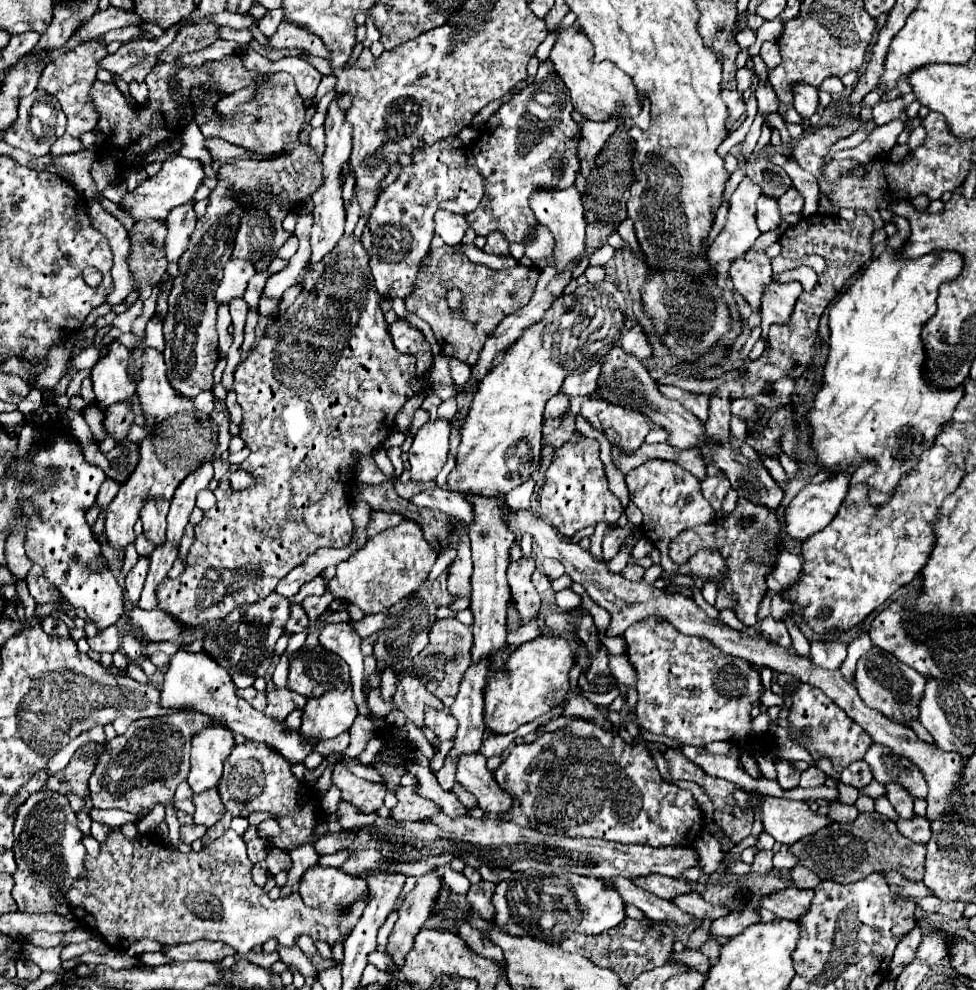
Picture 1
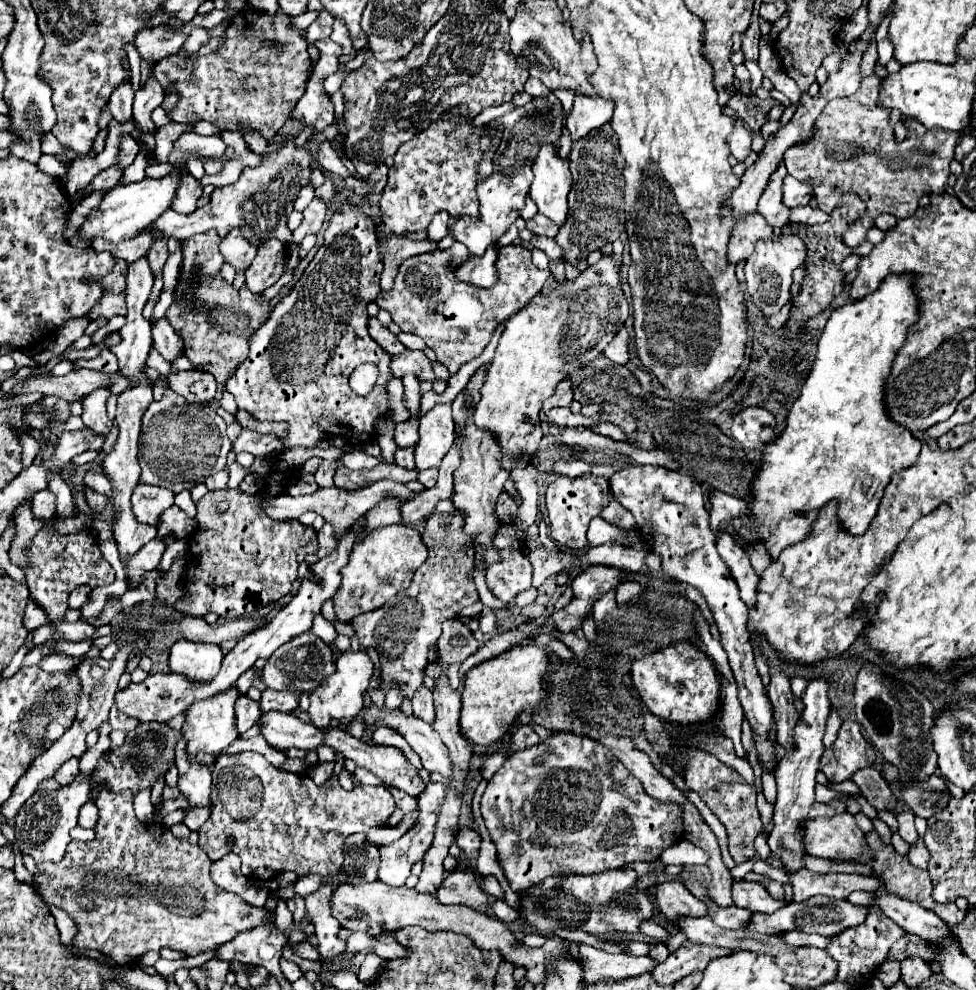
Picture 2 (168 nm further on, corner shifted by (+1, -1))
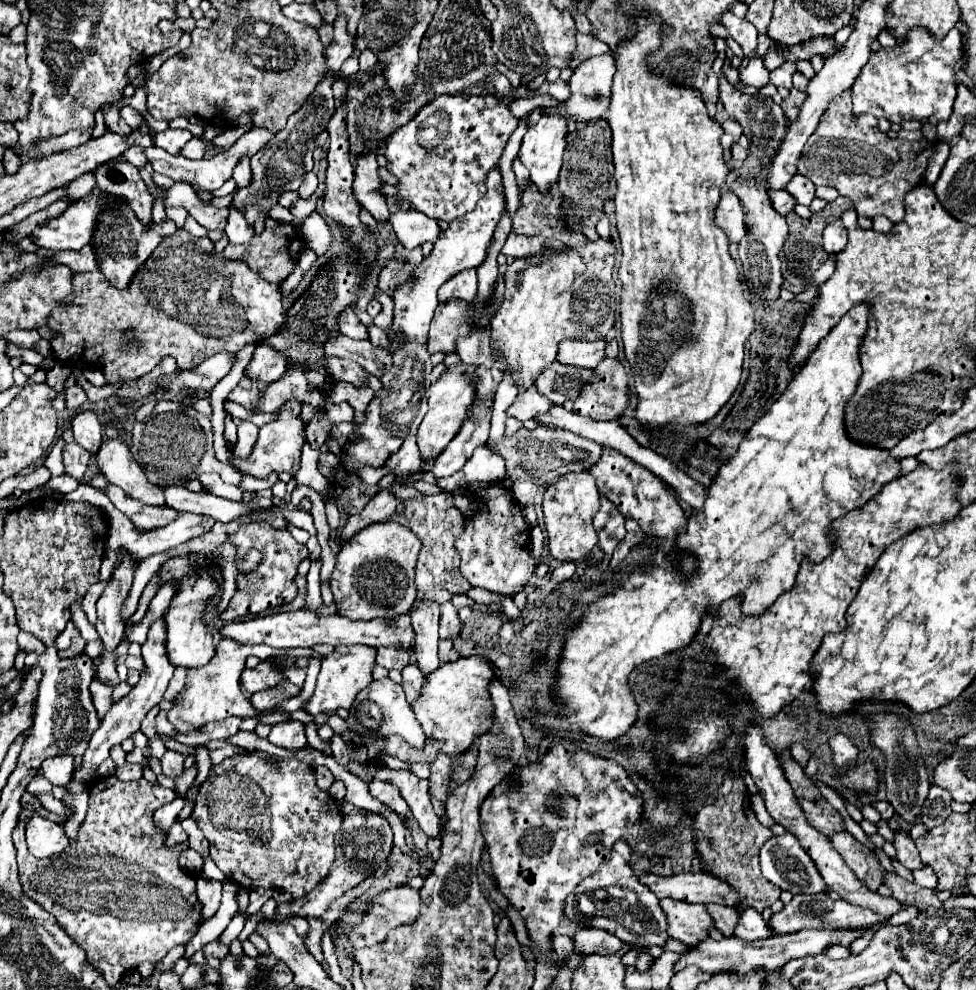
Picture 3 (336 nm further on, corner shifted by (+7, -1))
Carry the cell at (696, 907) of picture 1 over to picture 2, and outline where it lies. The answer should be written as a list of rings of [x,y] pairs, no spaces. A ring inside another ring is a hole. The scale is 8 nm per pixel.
[[[727,906],[727,908],[717,908],[717,912],[709,918],[721,928],[737,930],[751,918],[751,910],[743,910],[739,906]]]

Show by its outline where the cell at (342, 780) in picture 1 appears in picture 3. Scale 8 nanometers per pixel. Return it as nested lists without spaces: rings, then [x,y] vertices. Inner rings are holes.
[[[261,750],[243,752],[213,766],[207,780],[199,786],[191,818],[207,838],[213,862],[229,880],[243,888],[281,888],[291,892],[293,898],[303,898],[327,878],[335,858],[333,838],[343,822],[339,802],[317,788],[311,766],[295,758],[275,758]]]

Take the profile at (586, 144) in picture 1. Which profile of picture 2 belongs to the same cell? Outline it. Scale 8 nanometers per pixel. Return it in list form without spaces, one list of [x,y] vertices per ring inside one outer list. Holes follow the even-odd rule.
[[[575,96],[573,110],[565,120],[565,128],[569,130],[573,142],[585,138],[591,130],[601,128],[607,124],[613,116],[613,104],[601,98],[587,98],[587,96]]]

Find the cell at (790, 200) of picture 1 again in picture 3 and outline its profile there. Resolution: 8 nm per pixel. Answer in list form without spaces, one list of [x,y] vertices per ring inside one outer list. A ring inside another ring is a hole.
[[[797,174],[797,176],[787,184],[785,190],[787,190],[791,196],[795,196],[795,200],[797,200],[799,204],[805,204],[805,206],[809,206],[811,200],[815,198],[815,184],[813,184],[809,178],[801,176],[801,174]]]

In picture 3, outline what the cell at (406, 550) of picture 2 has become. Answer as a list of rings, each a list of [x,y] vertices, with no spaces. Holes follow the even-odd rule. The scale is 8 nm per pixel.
[[[397,520],[375,522],[347,540],[337,554],[337,566],[331,576],[331,590],[339,606],[339,616],[367,622],[373,618],[407,614],[417,598],[415,562],[419,548],[421,542],[417,536]]]

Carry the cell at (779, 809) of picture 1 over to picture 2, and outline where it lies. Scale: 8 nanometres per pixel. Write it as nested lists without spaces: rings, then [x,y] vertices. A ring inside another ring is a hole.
[[[843,812],[831,818],[815,818],[803,822],[803,846],[819,858],[843,858],[867,862],[873,854],[865,844],[863,832],[857,828],[853,814]]]

